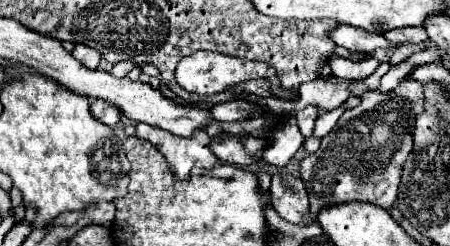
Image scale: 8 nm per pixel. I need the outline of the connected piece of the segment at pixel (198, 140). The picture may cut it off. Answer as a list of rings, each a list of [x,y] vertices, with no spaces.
[[[137,124],[137,134],[161,150],[175,168],[175,176],[181,180],[189,178],[191,168],[213,168],[217,162],[215,154],[209,150],[211,138],[203,130],[201,134],[193,134],[193,138],[181,138],[149,124]]]

